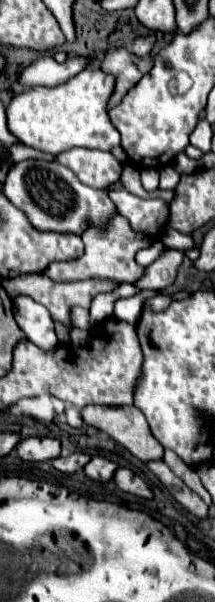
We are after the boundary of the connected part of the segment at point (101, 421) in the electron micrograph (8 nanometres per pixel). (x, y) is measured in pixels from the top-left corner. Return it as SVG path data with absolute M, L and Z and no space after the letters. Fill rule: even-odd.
M87 406L81 410L81 416L85 424L105 432L141 462L163 458L163 446L153 438L147 420L135 406Z

